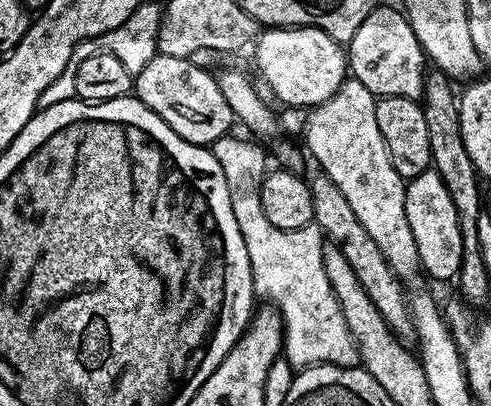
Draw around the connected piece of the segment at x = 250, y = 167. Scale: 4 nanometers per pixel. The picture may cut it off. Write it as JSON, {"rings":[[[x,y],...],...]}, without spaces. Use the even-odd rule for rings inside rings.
{"rings":[[[222,135],[210,144],[209,149],[221,165],[229,185],[233,217],[237,217],[237,229],[241,229],[241,237],[249,253],[251,283],[256,296],[276,307],[283,319],[282,354],[289,365],[296,369],[316,367],[319,363],[332,363],[338,367],[356,366],[359,363],[359,350],[351,339],[349,325],[345,325],[343,310],[333,293],[333,285],[329,285],[329,277],[325,275],[323,232],[315,225],[290,231],[277,229],[277,225],[269,222],[259,200],[259,187],[269,170],[268,152],[264,148],[263,152],[258,142],[234,135]]]}

